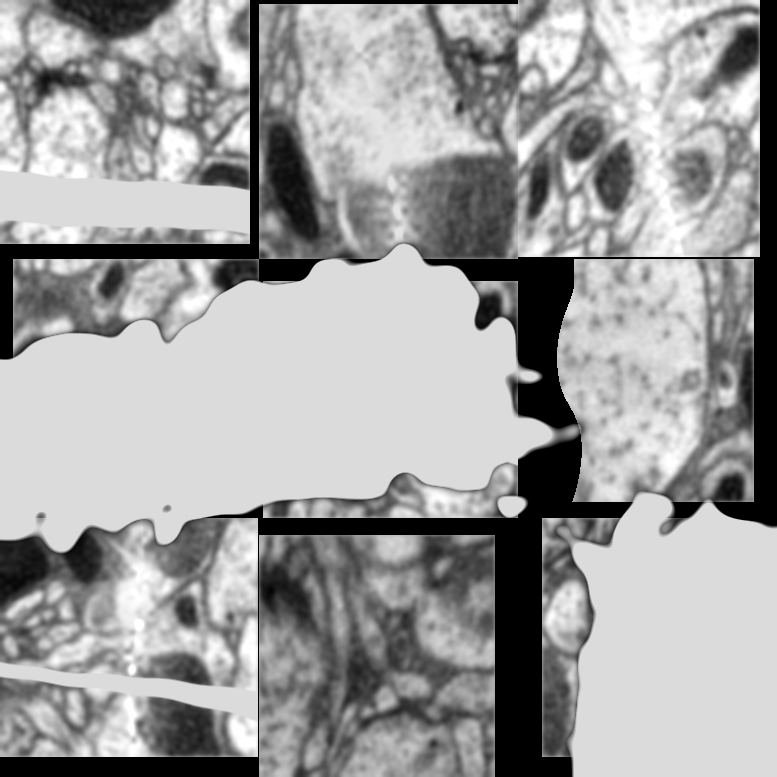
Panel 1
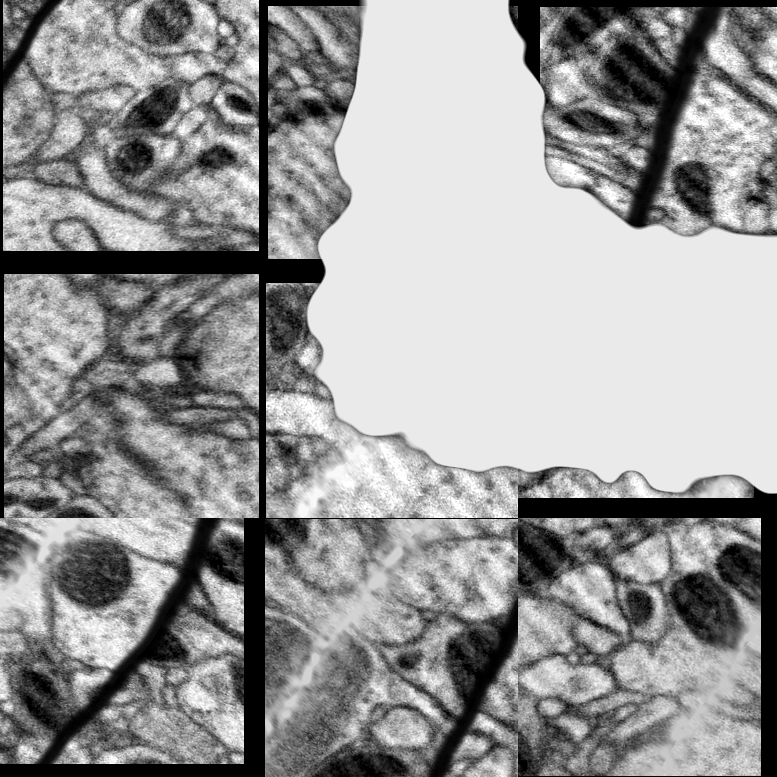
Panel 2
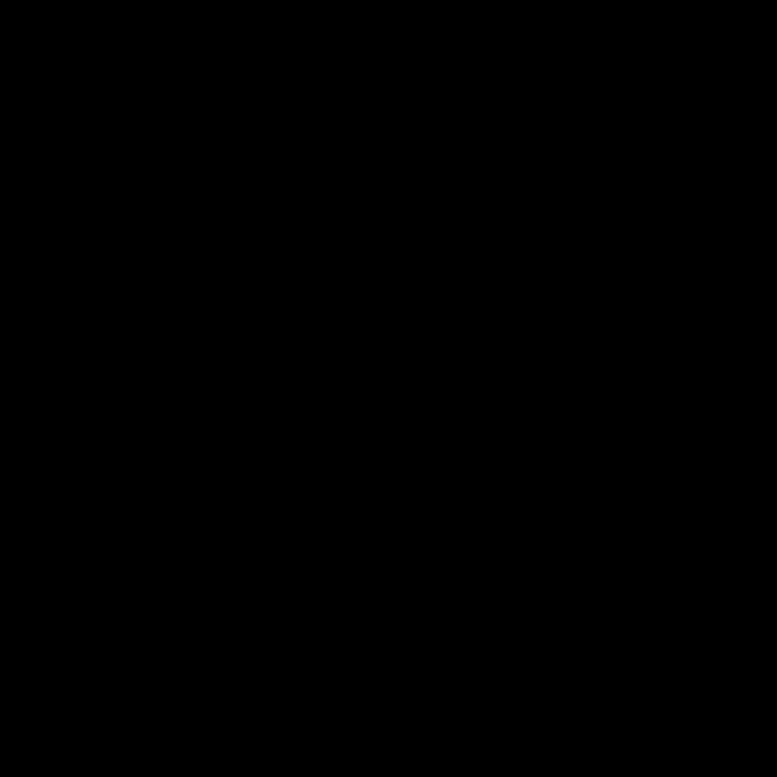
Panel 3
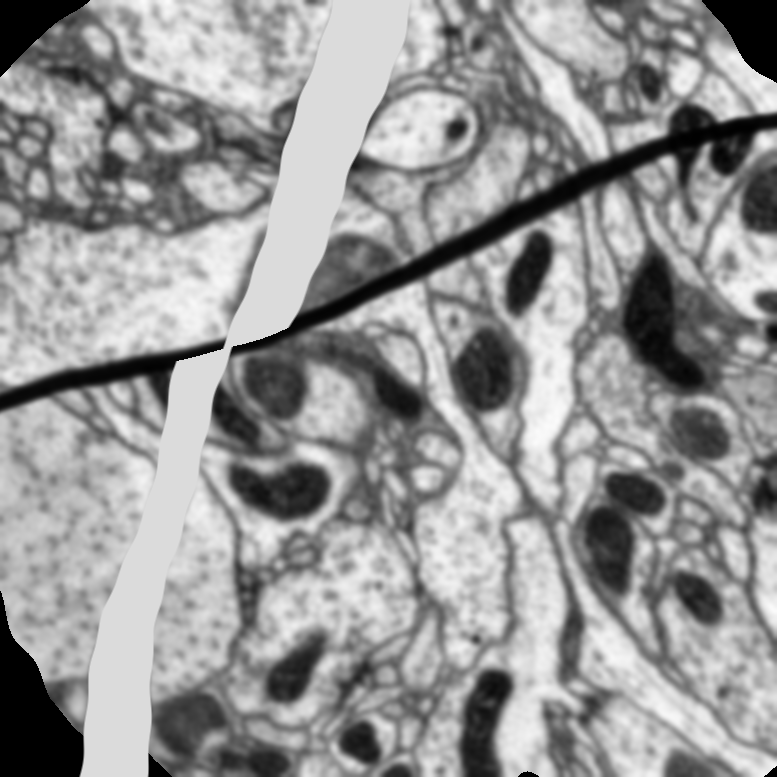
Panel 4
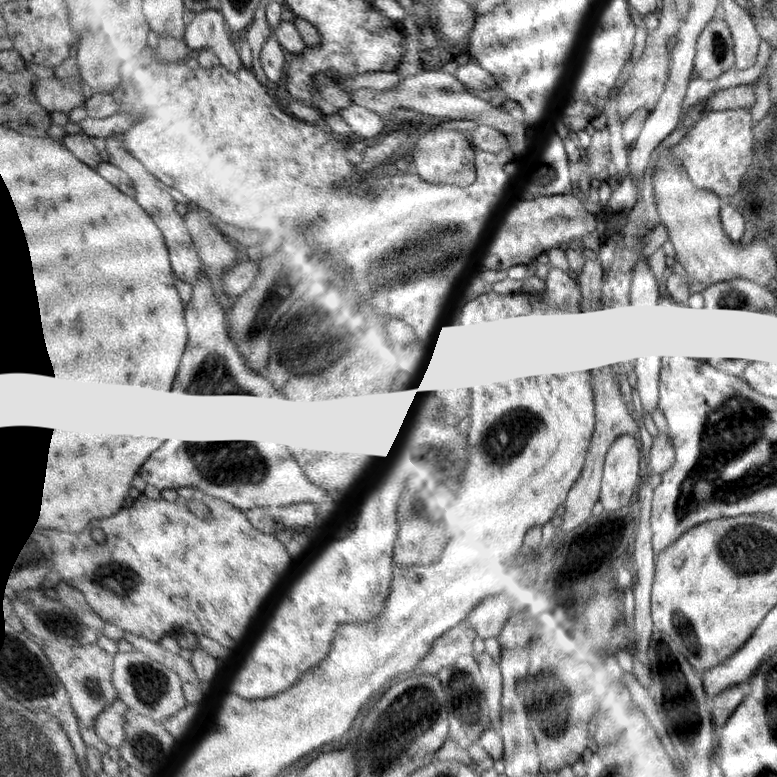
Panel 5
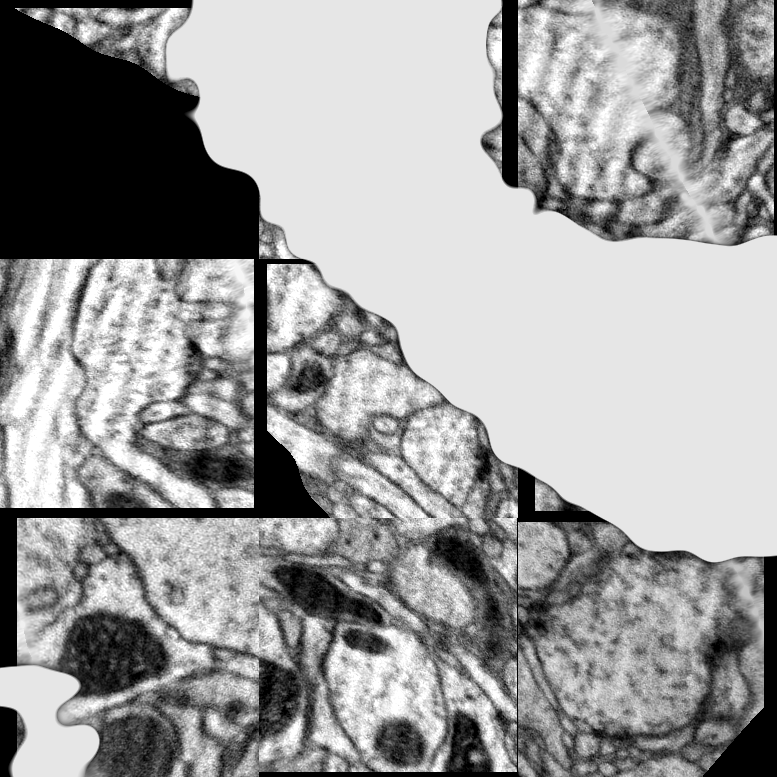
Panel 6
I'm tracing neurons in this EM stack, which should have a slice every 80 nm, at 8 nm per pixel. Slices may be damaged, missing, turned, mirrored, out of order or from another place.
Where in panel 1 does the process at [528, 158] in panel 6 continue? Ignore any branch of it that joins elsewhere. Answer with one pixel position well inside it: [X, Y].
[55, 42]

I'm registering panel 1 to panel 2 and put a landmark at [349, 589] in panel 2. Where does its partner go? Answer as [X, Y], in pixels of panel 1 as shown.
[18, 41]

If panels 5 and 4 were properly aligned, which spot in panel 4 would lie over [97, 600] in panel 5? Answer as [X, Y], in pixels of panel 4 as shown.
[283, 721]

